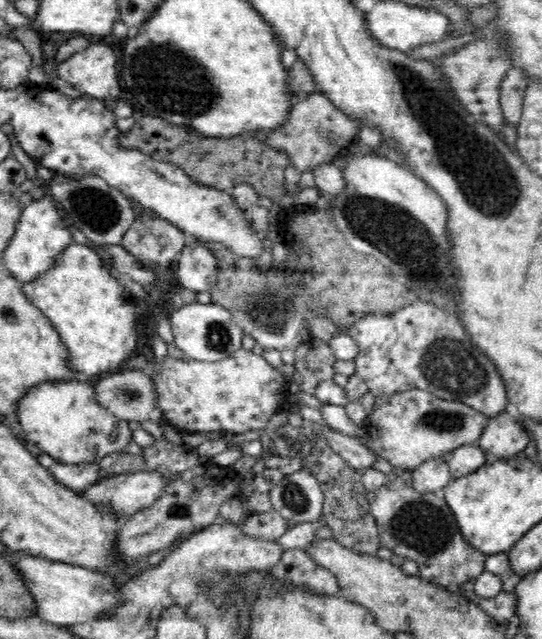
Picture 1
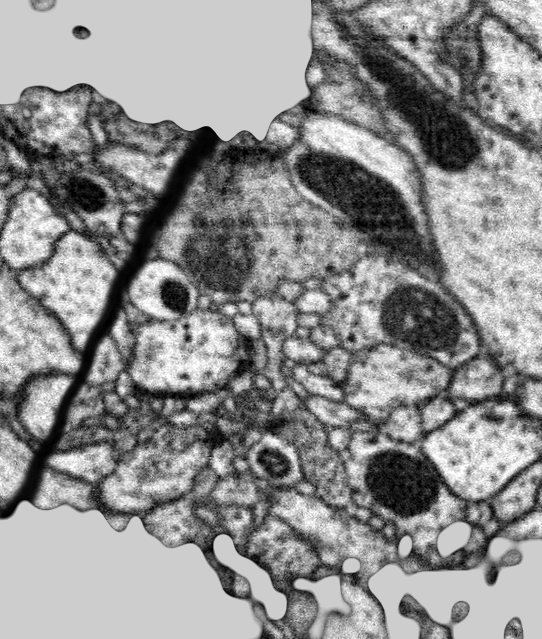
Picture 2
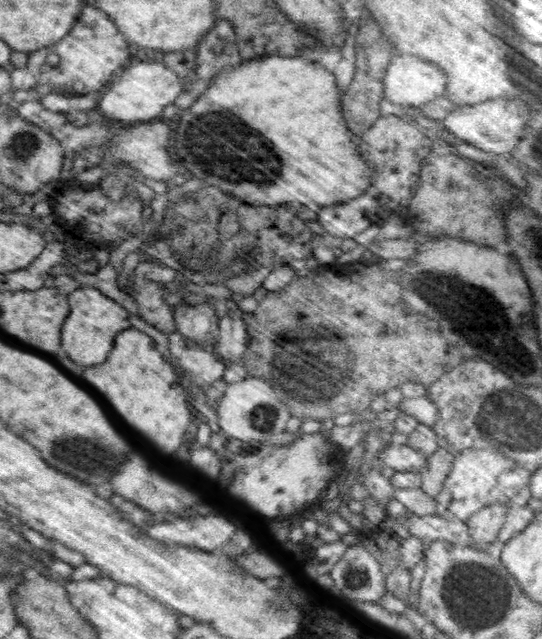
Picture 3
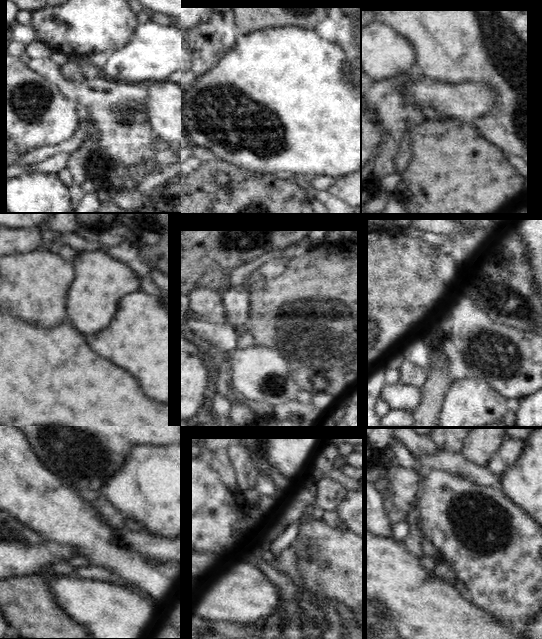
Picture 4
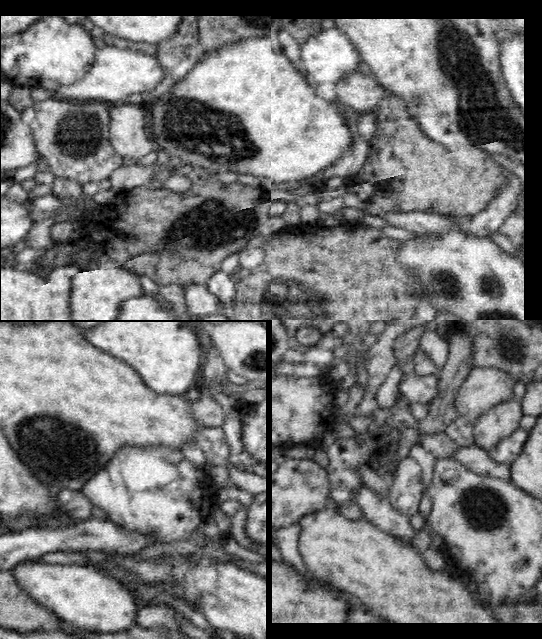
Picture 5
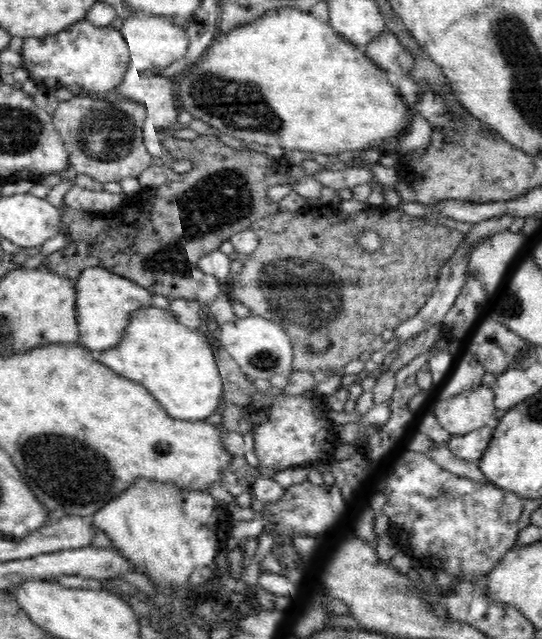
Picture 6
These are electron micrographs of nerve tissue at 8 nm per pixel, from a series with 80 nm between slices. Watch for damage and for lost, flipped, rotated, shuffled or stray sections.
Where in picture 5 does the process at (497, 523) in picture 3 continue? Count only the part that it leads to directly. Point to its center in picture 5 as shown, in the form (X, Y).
(505, 419)

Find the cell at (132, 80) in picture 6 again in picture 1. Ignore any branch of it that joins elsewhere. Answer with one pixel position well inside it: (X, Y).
(92, 13)

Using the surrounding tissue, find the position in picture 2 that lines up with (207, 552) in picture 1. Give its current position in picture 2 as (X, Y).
(180, 516)

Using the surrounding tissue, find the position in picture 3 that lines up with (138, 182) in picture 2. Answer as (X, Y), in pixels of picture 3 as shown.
(187, 269)

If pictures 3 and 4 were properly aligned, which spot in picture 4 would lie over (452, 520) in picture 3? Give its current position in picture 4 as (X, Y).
(445, 450)

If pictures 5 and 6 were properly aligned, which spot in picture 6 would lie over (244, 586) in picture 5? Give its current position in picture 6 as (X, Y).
(263, 619)

